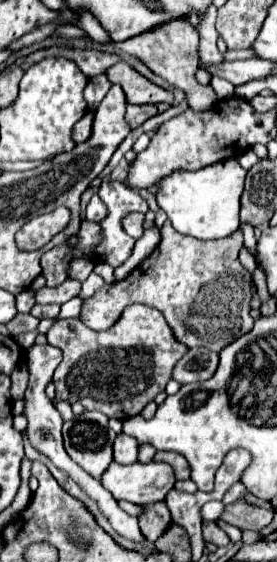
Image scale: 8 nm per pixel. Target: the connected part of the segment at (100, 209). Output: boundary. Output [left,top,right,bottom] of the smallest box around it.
[86,194,106,222]

